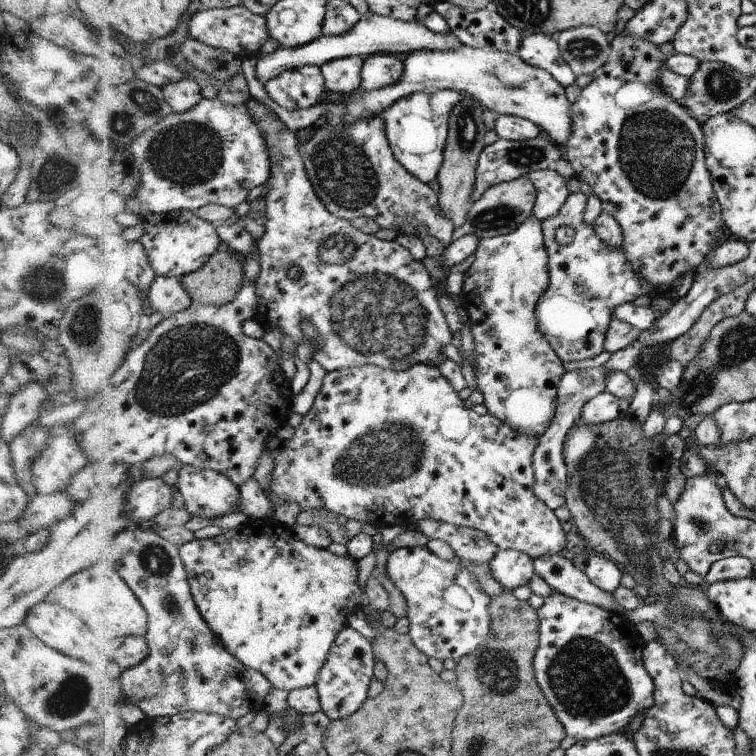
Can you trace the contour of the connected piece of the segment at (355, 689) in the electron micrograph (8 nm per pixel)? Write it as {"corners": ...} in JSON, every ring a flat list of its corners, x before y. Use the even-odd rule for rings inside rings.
{"corners":[[349,626,339,634,328,658,328,664,320,672,319,681,316,684,321,694,323,710,332,717,333,721,347,719,369,697,368,690,372,682,375,662,369,639]]}

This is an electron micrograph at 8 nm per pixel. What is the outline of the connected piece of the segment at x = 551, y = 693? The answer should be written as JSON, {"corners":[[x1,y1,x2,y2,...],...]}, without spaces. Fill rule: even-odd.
{"corners":[[553,591,544,598,539,608,539,630,544,630,544,638,539,638,540,654,536,654,539,686,544,686,543,693,547,700,555,709,560,722,567,727,568,736,576,738,576,741,627,732,630,722,636,716,644,714,655,705,655,681,643,663,643,650,647,643,630,619]]}

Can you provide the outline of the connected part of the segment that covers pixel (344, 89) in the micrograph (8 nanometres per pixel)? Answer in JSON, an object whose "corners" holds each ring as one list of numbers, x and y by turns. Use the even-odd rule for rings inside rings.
{"corners":[[351,56,328,62,321,67,327,78,327,90,351,95,360,88,362,78,360,70,364,64,364,58]]}

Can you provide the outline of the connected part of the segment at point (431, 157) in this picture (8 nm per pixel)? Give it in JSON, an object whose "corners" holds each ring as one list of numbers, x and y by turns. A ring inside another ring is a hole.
{"corners":[[452,89,438,90,434,93,416,92,402,97,381,112,380,116,387,124,387,138,395,157,403,165,404,170,415,175,420,182,429,184,437,180,439,170,443,166,451,112,463,97,463,93]]}

